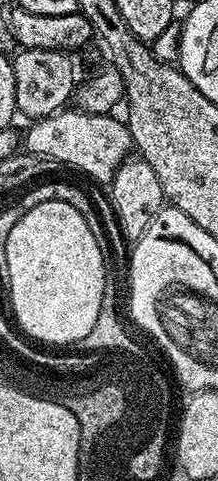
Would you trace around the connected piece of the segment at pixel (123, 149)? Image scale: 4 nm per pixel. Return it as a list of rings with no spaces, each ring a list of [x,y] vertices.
[[[61,109],[45,119],[35,120],[25,135],[22,147],[29,155],[42,155],[53,159],[65,168],[73,167],[84,175],[89,175],[96,183],[111,184],[114,173],[133,150],[132,137],[128,124],[115,119],[115,114],[94,115],[79,109]]]

